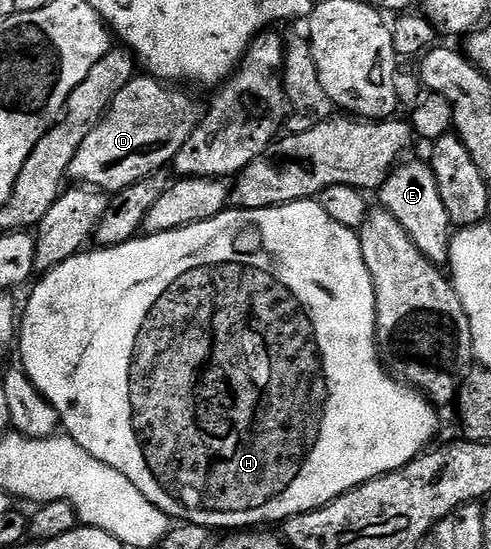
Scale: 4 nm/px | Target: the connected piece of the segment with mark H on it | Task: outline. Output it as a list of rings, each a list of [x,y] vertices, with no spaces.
[[[322,201],[290,202],[284,206],[261,208],[260,210],[228,208],[213,220],[198,222],[180,230],[136,236],[130,242],[120,246],[91,248],[86,252],[74,254],[72,258],[65,260],[57,268],[46,271],[40,278],[43,279],[39,283],[36,281],[30,287],[31,295],[27,298],[27,307],[24,310],[22,307],[21,321],[17,326],[17,347],[19,346],[19,358],[23,361],[21,363],[22,371],[35,385],[37,392],[59,413],[62,429],[67,429],[64,430],[66,437],[81,444],[81,448],[85,448],[85,452],[89,452],[89,456],[101,460],[101,464],[109,464],[109,468],[117,468],[117,472],[121,472],[121,476],[125,476],[125,480],[130,480],[133,488],[137,488],[141,492],[141,496],[145,496],[145,500],[149,500],[158,510],[164,510],[168,518],[172,520],[201,524],[214,528],[216,531],[218,531],[217,529],[227,530],[223,532],[235,532],[240,528],[259,528],[262,527],[259,526],[262,522],[282,524],[288,518],[329,504],[335,498],[341,497],[345,492],[349,492],[369,480],[379,478],[394,470],[400,470],[402,466],[407,466],[414,458],[418,458],[436,441],[436,439],[434,440],[435,433],[439,430],[439,418],[435,415],[436,407],[418,390],[412,390],[410,386],[392,377],[381,361],[379,348],[375,344],[375,289],[373,280],[369,276],[369,268],[365,268],[365,256],[361,256],[358,233],[352,227],[337,224],[337,220],[333,220],[333,216],[329,216],[329,212],[325,212]]]

